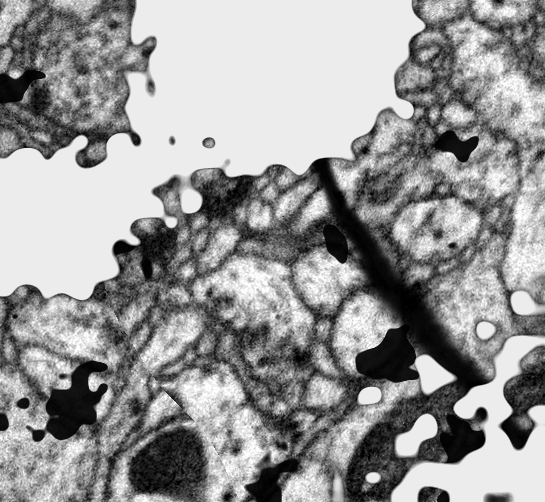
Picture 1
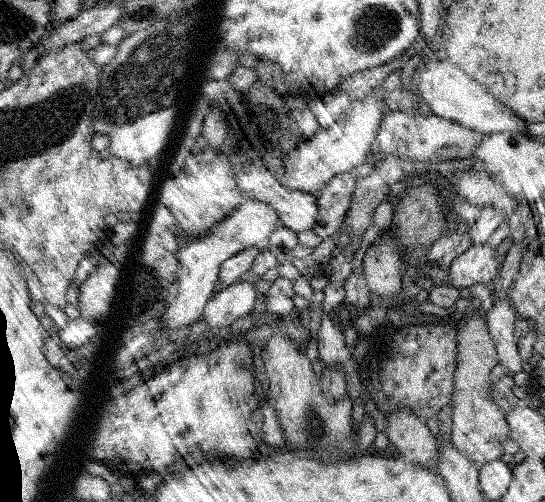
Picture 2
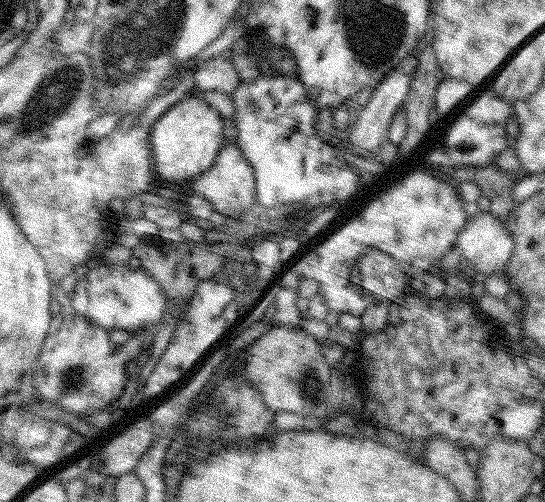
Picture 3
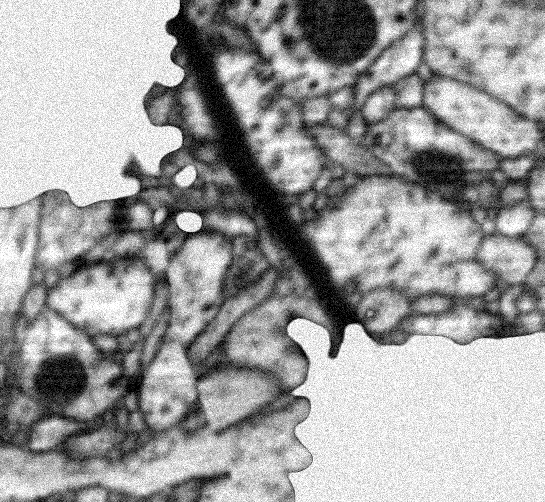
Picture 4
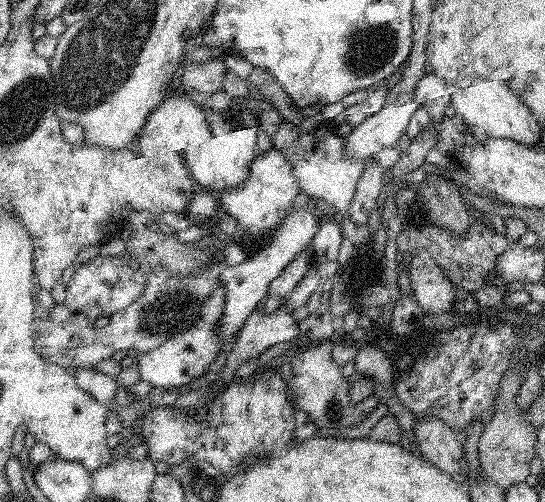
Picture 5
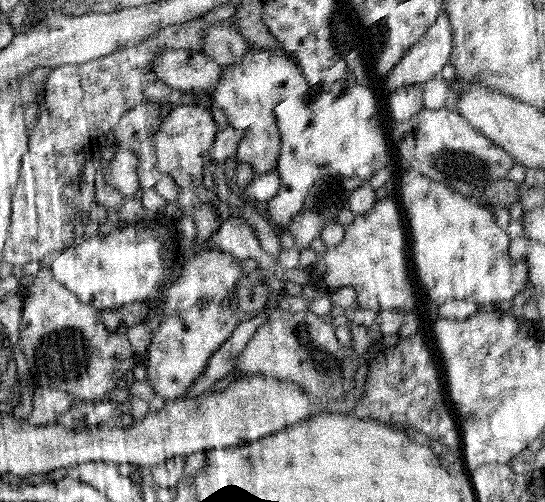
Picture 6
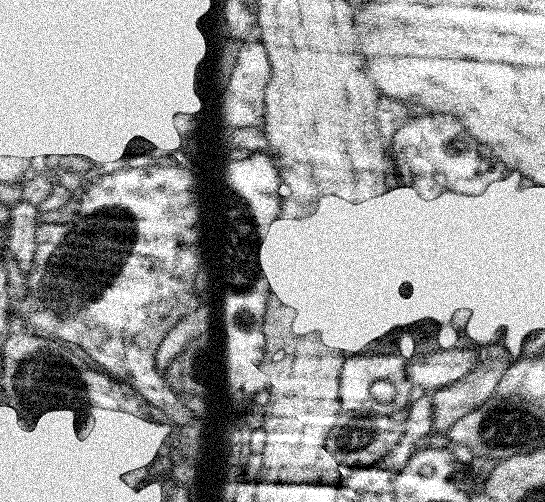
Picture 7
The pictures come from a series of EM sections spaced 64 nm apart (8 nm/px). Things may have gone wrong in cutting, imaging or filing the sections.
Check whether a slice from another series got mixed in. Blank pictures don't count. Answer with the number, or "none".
7

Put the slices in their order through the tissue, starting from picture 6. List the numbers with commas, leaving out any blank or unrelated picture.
6, 4, 3, 1, 5, 2

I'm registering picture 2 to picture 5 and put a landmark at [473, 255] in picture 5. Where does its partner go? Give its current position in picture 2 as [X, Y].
[437, 255]

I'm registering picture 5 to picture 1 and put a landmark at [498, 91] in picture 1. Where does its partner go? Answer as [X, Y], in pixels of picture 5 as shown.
[58, 404]

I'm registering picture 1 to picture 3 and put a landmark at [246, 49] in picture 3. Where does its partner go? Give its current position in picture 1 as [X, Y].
[297, 420]

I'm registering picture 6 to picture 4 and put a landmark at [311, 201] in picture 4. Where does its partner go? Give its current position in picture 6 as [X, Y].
[382, 185]

